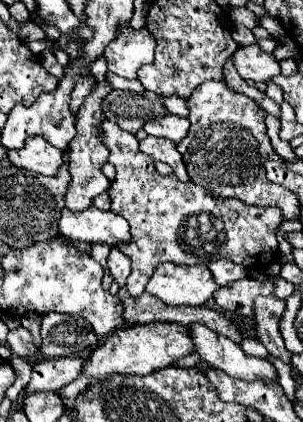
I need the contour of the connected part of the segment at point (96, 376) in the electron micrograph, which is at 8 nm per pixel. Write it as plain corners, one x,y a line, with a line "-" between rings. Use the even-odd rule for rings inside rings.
151,322
151,324
137,324
127,326
111,334
105,344
95,348
89,356
89,360
83,366
83,374
71,382
69,386
59,390
59,396
77,396
77,392
83,392
89,386
89,380
101,380
111,374
133,374
133,376
145,376
155,370
161,370
165,366
175,364
179,358
185,358
195,352
193,338
189,334
189,328
177,322

